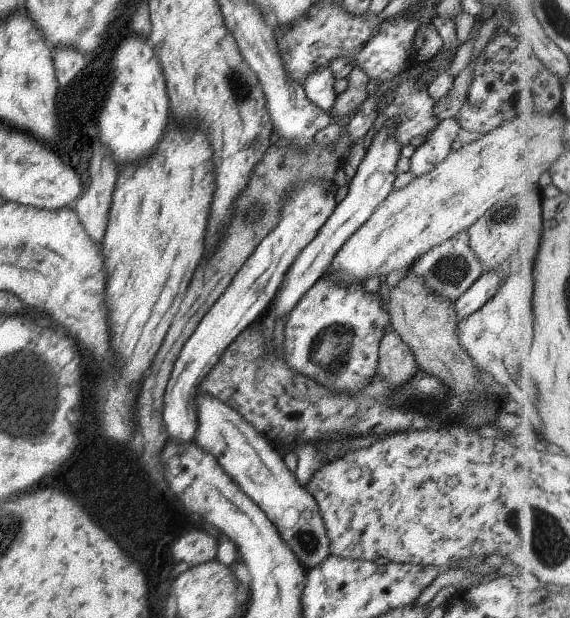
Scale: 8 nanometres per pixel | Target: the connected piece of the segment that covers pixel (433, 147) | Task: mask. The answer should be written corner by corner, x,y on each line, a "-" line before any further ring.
454,118
439,120
410,156
410,172
414,176
425,175
441,163
451,151
451,143
457,139
457,131
461,128

